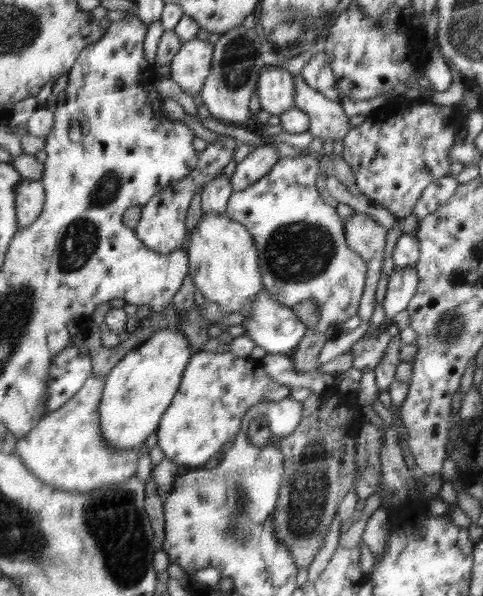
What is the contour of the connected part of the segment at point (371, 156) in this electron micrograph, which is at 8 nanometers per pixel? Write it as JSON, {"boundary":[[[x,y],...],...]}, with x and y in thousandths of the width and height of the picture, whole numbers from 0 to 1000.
{"boundary":[[[876,159],[810,166],[760,195],[747,211],[718,221],[708,238],[708,268],[723,275],[745,322],[832,371],[853,359],[872,322],[892,304],[932,294],[930,253],[965,201],[946,178],[890,173]]]}

